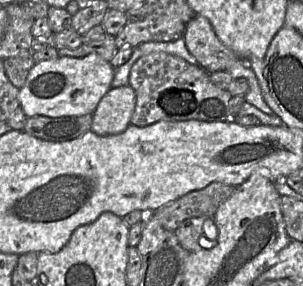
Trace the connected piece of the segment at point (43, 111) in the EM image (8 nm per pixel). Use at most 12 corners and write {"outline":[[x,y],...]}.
{"outline":[[96,53],[37,62],[19,89],[27,117],[93,114],[112,87]]}

